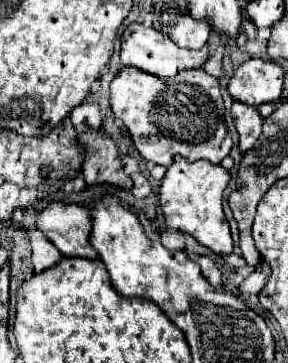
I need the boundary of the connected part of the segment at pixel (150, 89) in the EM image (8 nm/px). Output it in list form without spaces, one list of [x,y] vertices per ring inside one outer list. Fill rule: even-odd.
[[[121,68],[111,82],[111,108],[115,118],[131,132],[137,150],[147,162],[167,168],[173,156],[181,154],[191,162],[209,160],[221,164],[231,152],[233,140],[227,138],[225,124],[209,118],[209,110],[225,110],[219,80],[203,70],[183,70],[169,80],[161,80],[143,70]]]

